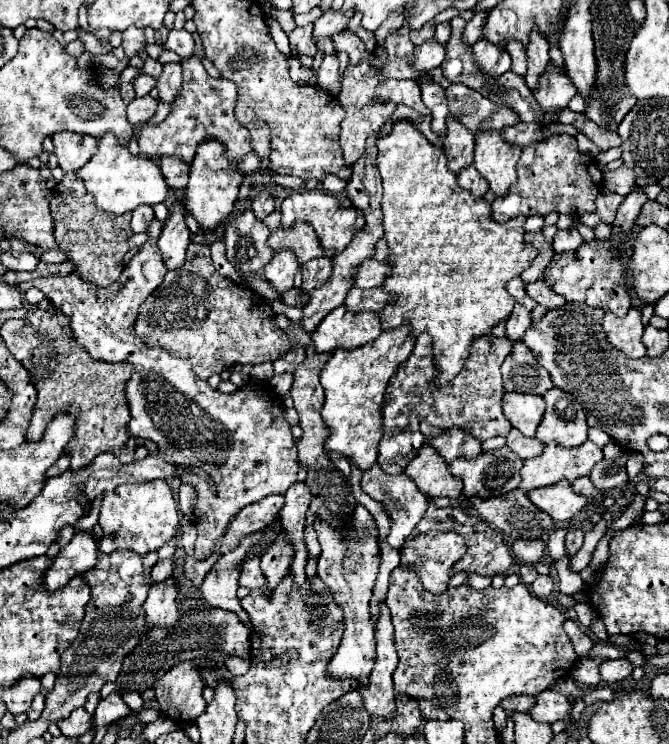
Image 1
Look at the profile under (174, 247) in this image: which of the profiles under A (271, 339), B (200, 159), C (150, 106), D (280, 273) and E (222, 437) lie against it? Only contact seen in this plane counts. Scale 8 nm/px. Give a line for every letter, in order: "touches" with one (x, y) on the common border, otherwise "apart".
A: touches (184, 259)
B: touches (185, 204)
C: apart
D: apart
E: touches (159, 249)

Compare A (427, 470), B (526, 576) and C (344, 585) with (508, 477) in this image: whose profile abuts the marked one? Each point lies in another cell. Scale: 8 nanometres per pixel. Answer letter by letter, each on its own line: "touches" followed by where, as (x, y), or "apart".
A: touches (457, 477)
B: apart
C: apart

